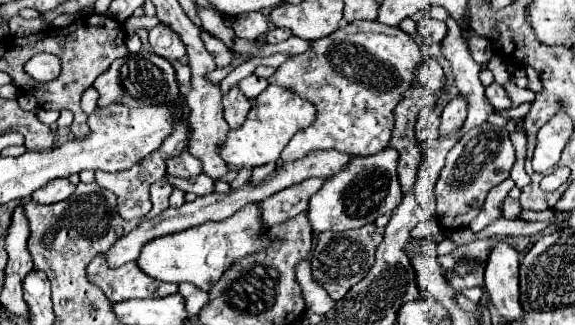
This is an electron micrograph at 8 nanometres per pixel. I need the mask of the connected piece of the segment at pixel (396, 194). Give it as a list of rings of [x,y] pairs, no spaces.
[[[382,149],[370,157],[358,157],[338,175],[326,179],[322,191],[310,197],[308,219],[316,233],[320,231],[346,231],[358,229],[366,223],[374,223],[380,215],[392,215],[402,203],[402,187],[396,175],[398,153],[394,149]]]

